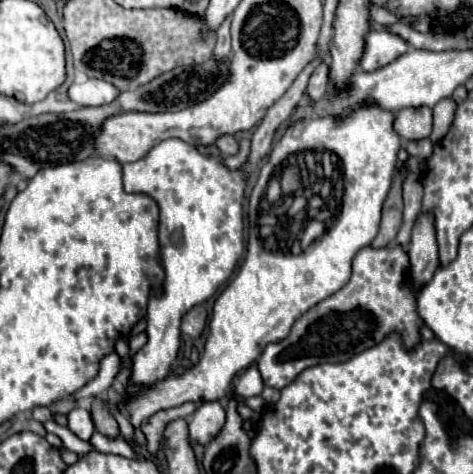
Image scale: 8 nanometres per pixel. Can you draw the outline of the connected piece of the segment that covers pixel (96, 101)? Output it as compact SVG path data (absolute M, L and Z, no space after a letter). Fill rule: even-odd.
M89 78L83 84L71 84L67 90L67 96L77 106L103 106L113 102L113 98L119 94L115 86L111 86L105 80Z

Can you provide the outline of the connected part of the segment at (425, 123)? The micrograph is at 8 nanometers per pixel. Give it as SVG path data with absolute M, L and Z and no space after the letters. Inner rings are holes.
M429 106L405 108L397 112L395 132L405 140L419 140L431 134L433 126L433 110Z

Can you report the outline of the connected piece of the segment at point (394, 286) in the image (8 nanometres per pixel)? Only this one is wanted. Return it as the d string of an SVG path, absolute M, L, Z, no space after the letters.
M367 246L353 258L351 280L337 294L307 310L283 342L269 344L257 360L257 368L265 386L281 390L301 370L323 362L345 362L361 350L375 346L393 330L403 336L405 348L413 348L421 340L419 326L421 318L415 312L407 254L399 246L379 250Z

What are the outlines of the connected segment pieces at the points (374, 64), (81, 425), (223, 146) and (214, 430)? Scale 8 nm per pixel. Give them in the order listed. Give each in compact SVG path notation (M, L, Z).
M371 30L365 38L365 54L359 66L365 72L379 70L381 66L387 66L389 62L393 62L393 58L399 58L407 50L409 44L401 36L389 30Z
M73 408L73 410L67 414L67 420L69 420L69 430L71 430L73 434L77 434L81 440L89 440L91 434L95 432L95 424L93 424L93 420L91 420L89 410Z
M221 136L221 138L217 140L217 148L219 148L223 154L227 154L227 156L233 156L233 154L239 152L239 144L237 144L237 140L235 140L233 136Z
M203 402L189 418L189 438L201 446L215 440L225 424L225 408L219 402Z

